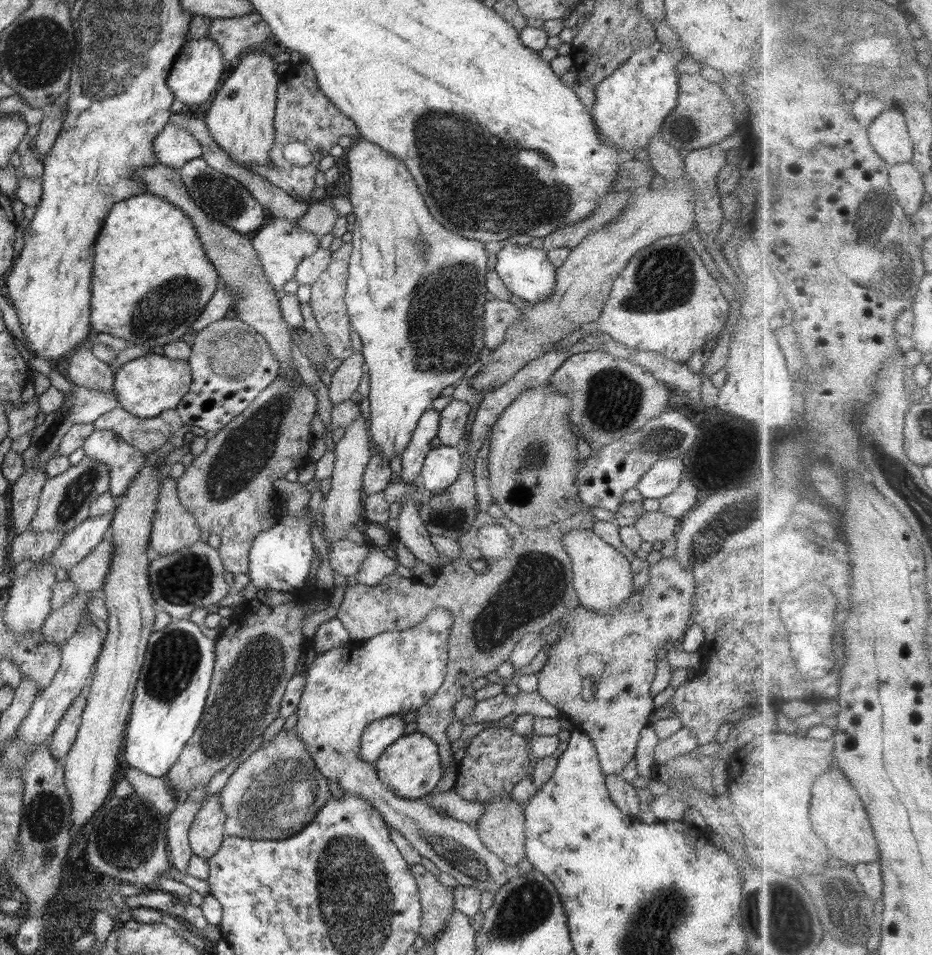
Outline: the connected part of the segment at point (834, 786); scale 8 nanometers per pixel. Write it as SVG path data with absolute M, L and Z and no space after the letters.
M834 766L816 782L812 822L818 836L828 844L832 854L846 860L848 866L856 867L862 863L879 862L882 855L879 840L876 838L876 829L872 826L872 820L866 812L858 789L839 766Z

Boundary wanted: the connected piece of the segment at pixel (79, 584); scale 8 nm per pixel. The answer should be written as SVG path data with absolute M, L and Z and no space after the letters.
M111 531L105 532L105 539L78 564L69 570L69 579L75 592L95 592L101 590L109 571L113 551Z

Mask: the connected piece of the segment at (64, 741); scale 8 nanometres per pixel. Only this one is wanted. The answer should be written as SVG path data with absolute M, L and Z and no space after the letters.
M86 689L76 697L76 700L73 700L72 707L66 709L66 714L62 716L62 721L58 723L50 741L49 750L52 757L63 760L74 746L76 734L78 734L82 722L82 712L84 712L87 701L85 696Z

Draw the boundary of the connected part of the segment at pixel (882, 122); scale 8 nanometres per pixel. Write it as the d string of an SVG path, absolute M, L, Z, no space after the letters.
M886 108L869 128L876 150L891 165L915 159L916 143L902 109Z

